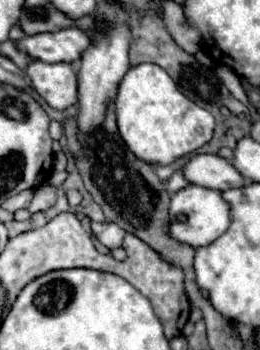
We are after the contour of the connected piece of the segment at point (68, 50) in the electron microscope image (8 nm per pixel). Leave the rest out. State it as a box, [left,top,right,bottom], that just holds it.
[16,28,88,62]

